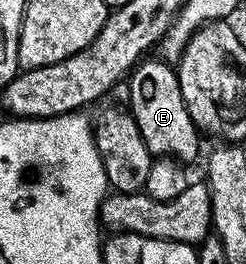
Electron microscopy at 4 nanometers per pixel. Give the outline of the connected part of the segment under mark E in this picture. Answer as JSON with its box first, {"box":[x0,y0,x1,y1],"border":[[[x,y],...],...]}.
{"box":[127,58,202,162],"border":[[[160,58],[149,59],[142,59],[127,77],[128,111],[133,113],[139,126],[139,134],[143,136],[147,150],[154,157],[190,162],[197,155],[202,155],[202,133],[198,132],[195,122],[191,122],[191,114],[187,114],[187,106],[183,103],[183,90],[179,90],[179,78],[174,65]]]}

